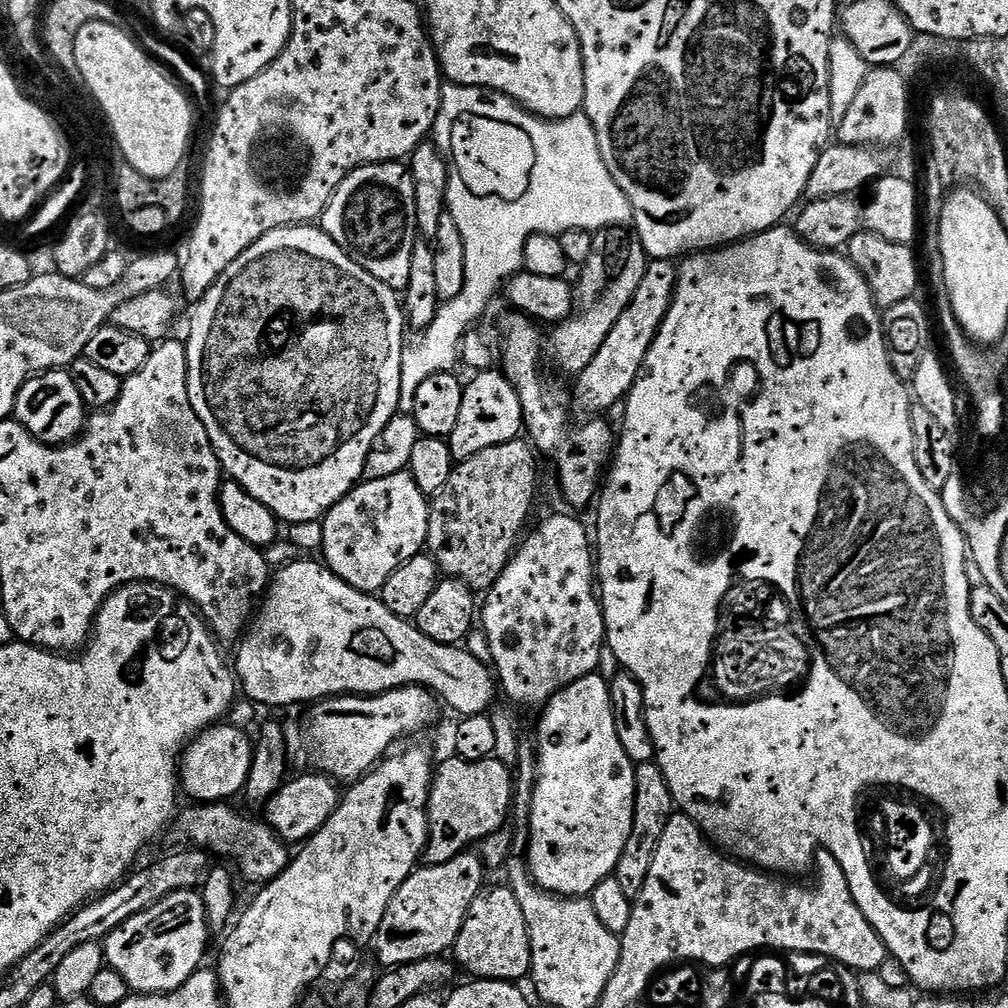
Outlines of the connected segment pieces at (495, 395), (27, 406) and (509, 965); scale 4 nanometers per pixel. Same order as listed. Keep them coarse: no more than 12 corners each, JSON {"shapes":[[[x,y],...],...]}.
{"shapes":[[[500,370],[464,384],[446,438],[459,462],[517,439],[518,390]],[[71,371],[30,377],[14,416],[43,444],[75,440],[86,405]],[[511,888],[477,894],[454,960],[469,977],[520,982],[530,934]]]}

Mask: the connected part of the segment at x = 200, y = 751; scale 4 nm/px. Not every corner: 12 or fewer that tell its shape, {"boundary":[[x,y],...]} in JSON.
{"boundary":[[213,724],[185,747],[178,784],[205,804],[243,793],[254,740]]}

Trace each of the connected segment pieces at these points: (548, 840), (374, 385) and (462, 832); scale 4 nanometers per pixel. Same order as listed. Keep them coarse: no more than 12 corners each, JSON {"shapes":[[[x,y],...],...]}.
{"shapes":[[[609,681],[543,705],[528,873],[553,896],[609,879],[636,765]],[[323,227],[193,308],[190,406],[285,525],[364,480],[401,297]],[[495,758],[439,761],[428,795],[429,865],[467,853],[513,811]]]}

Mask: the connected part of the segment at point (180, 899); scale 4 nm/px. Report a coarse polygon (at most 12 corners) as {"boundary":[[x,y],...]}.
{"boundary":[[199,891],[175,892],[103,941],[141,996],[201,967],[210,925]]}

